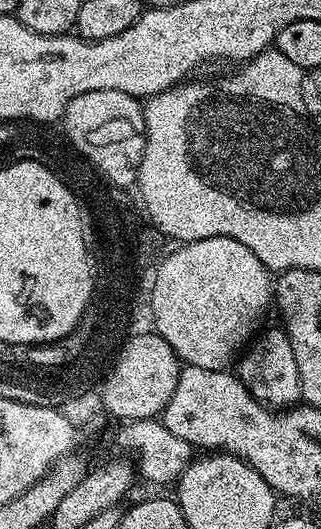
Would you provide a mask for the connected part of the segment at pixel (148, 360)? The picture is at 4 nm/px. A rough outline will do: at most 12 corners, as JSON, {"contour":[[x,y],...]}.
{"contour":[[155,331],[132,340],[108,382],[108,414],[151,420],[182,361]]}

